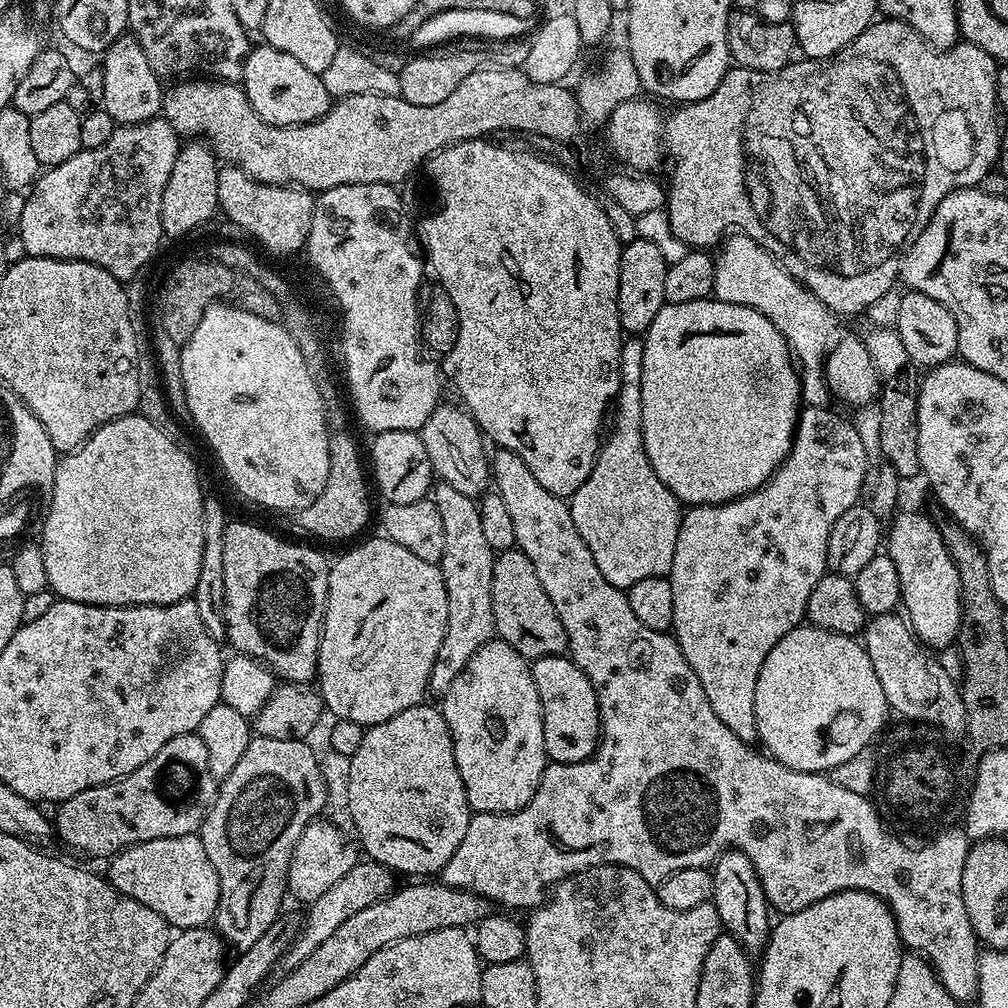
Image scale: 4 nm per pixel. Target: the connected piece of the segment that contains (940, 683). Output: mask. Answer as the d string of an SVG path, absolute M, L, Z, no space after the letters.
M887 612L871 617L865 623L862 643L894 714L932 724L948 734L961 735L967 729L967 712L959 683L945 671L941 661L929 657L901 613Z

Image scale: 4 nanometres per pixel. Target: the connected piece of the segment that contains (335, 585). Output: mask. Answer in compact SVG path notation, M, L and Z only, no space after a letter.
M387 538L379 539L368 540L365 544L350 549L345 556L331 561L328 569L328 607L324 609L324 630L320 633L320 653L316 663L318 691L325 709L329 713L333 712L336 720L349 720L365 726L386 722L394 718L394 714L402 714L402 710L410 710L410 706L425 699L430 682L430 670L434 670L434 658L438 658L438 646L442 646L442 638L448 629L448 599L439 564L422 562L422 558L410 554L410 550L398 546L398 542Z

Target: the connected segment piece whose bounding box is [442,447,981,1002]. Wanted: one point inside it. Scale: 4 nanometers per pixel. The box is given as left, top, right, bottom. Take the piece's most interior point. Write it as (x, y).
(694, 790)

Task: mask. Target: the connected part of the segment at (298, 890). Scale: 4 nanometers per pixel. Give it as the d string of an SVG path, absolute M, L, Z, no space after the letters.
M317 818L302 830L302 838L298 838L298 846L294 846L294 854L288 867L287 895L301 900L304 906L309 906L326 893L326 890L339 881L351 868L357 864L358 848L344 837L344 832L336 824L331 824L325 818Z

